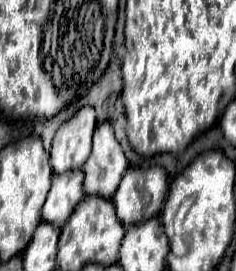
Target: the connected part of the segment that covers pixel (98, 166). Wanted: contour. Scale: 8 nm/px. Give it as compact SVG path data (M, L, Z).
M109 121L99 123L93 135L91 155L83 165L85 195L101 195L103 199L111 199L127 167L129 161L113 135L113 127L109 125Z

